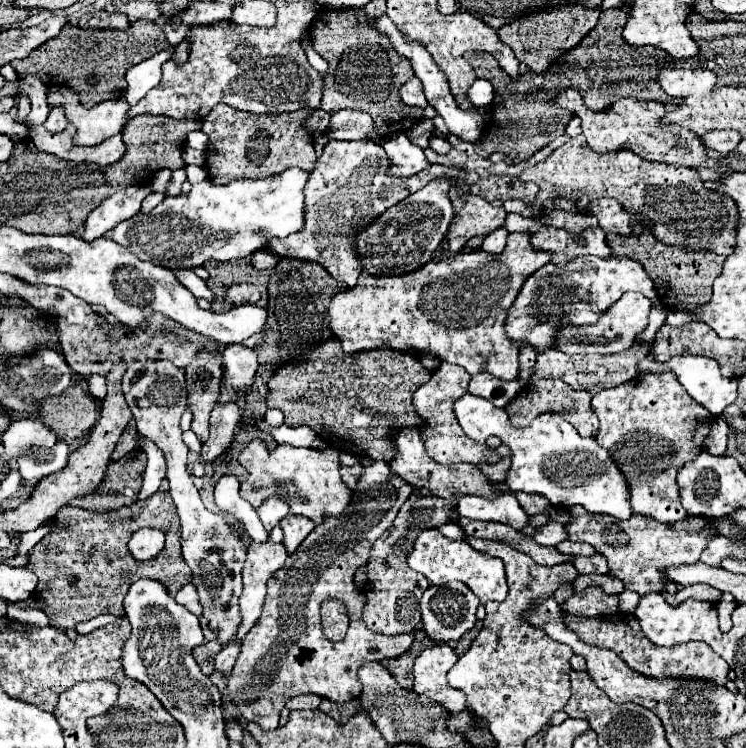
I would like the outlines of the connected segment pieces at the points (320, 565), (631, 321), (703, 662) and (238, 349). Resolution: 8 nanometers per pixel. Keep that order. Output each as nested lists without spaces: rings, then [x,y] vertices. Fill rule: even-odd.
[[[373,461],[363,467],[351,503],[343,513],[337,517],[325,515],[323,523],[307,535],[285,565],[269,579],[261,619],[247,633],[227,679],[225,697],[221,697],[225,721],[253,721],[269,731],[277,729],[281,709],[297,695],[315,693],[335,703],[357,699],[361,693],[357,671],[363,663],[399,657],[411,647],[415,631],[383,635],[367,629],[363,621],[366,597],[363,589],[353,583],[355,569],[367,563],[373,541],[393,523],[411,493],[413,487],[391,473],[389,463]],[[327,597],[339,597],[347,605],[347,637],[337,643],[325,639],[319,625],[319,607]]]
[[[625,293],[609,311],[603,313],[603,317],[593,325],[561,325],[555,333],[555,345],[563,353],[621,353],[629,349],[637,333],[645,329],[647,317],[649,317],[651,301],[641,293]]]
[[[607,615],[607,617],[565,617],[563,623],[567,629],[575,631],[583,643],[601,647],[601,649],[611,649],[615,651],[627,665],[629,669],[653,677],[653,679],[665,679],[665,677],[675,677],[675,679],[695,679],[695,681],[709,681],[715,685],[725,685],[727,683],[727,673],[729,667],[717,653],[709,649],[709,645],[701,641],[689,641],[681,643],[675,647],[657,647],[653,645],[645,633],[641,631],[639,623],[635,621],[635,615]]]
[[[229,345],[223,351],[223,381],[217,403],[243,401],[257,371],[257,353],[243,345]]]

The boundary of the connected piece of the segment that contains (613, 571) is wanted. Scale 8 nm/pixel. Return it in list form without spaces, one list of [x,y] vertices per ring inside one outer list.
[[[575,505],[569,509],[571,523],[567,525],[567,533],[571,541],[583,541],[593,545],[601,555],[609,561],[609,575],[619,577],[625,583],[625,589],[631,589],[639,595],[647,593],[659,593],[665,587],[665,573],[661,569],[667,569],[669,565],[689,565],[697,563],[701,551],[709,543],[709,539],[717,533],[711,527],[711,521],[705,529],[697,533],[685,533],[685,531],[673,531],[669,525],[661,525],[653,521],[651,517],[633,515],[629,521],[617,521],[613,517],[593,517],[591,513],[585,513],[581,505]]]

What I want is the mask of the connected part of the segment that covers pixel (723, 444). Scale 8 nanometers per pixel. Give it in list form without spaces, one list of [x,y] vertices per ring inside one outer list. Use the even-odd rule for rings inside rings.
[[[717,417],[711,425],[711,431],[707,435],[707,441],[705,441],[705,451],[709,451],[711,455],[723,455],[725,449],[727,449],[727,433],[729,433],[729,427],[725,423],[723,417]]]

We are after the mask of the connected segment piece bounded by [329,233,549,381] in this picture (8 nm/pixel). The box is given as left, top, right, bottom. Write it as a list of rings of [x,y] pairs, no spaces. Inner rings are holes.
[[[509,233],[501,257],[479,249],[457,253],[445,261],[433,259],[421,271],[399,277],[361,275],[353,289],[331,299],[331,329],[347,355],[383,345],[411,355],[431,353],[441,361],[461,365],[469,373],[487,371],[503,381],[515,381],[519,347],[505,333],[507,311],[525,279],[545,263],[549,263],[549,253],[533,251],[529,233]]]

